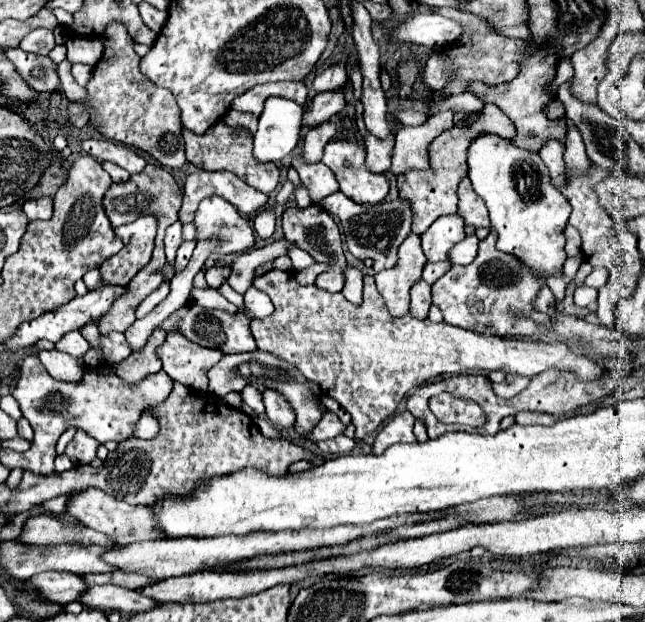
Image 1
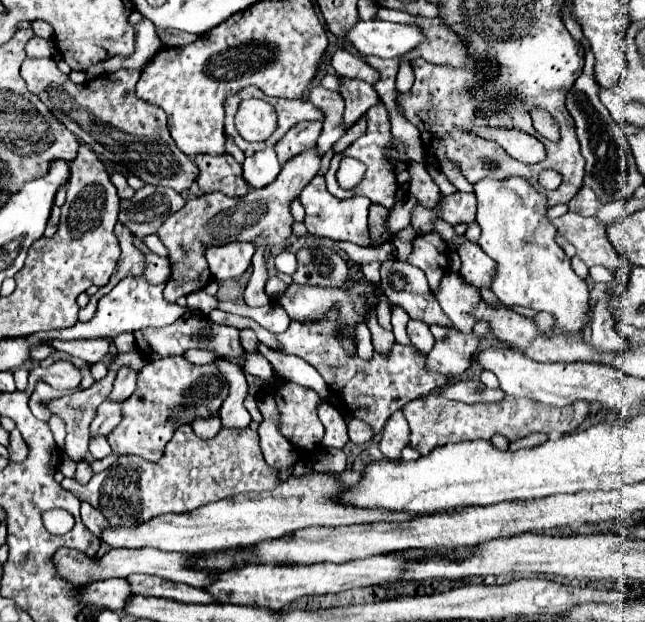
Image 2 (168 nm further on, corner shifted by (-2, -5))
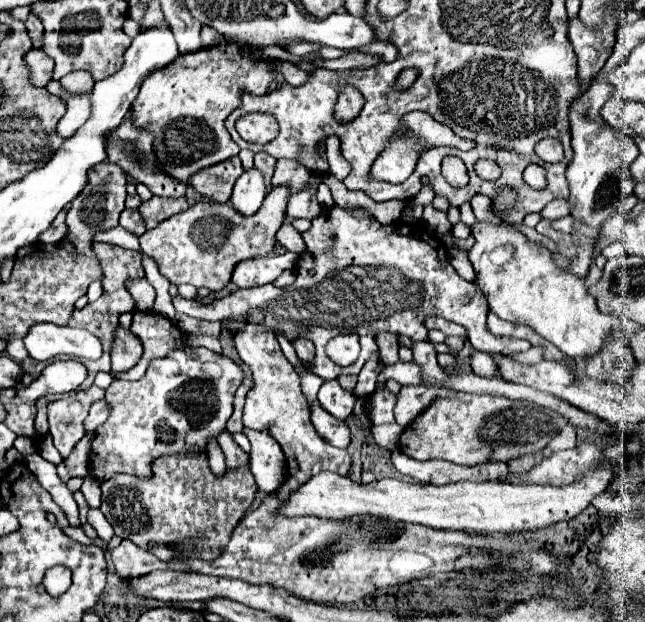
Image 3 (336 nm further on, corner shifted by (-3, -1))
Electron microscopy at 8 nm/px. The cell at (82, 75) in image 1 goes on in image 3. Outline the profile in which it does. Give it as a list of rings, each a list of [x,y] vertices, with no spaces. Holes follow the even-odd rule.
[[[69,72],[67,76],[61,78],[61,84],[69,92],[87,92],[93,88],[95,80],[87,72]]]

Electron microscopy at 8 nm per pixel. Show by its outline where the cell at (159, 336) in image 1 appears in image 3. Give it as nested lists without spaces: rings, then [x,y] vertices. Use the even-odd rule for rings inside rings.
[[[85,434],[77,446],[75,452],[65,458],[65,464],[69,466],[71,476],[87,476],[87,464],[89,464],[89,444],[93,442],[93,434]]]

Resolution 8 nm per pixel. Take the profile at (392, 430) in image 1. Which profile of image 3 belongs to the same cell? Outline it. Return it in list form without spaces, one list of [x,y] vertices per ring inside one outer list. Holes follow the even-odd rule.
[[[393,422],[393,424],[381,424],[381,426],[373,426],[371,428],[375,442],[385,448],[385,450],[397,450],[399,448],[399,436],[403,432],[403,428]]]

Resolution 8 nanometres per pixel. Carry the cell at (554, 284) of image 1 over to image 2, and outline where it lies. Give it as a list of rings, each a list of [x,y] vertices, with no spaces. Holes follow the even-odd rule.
[[[540,312],[540,314],[534,316],[534,324],[538,326],[540,334],[544,334],[544,336],[548,336],[552,332],[552,326],[550,326],[552,324],[552,316],[548,316],[544,312]]]

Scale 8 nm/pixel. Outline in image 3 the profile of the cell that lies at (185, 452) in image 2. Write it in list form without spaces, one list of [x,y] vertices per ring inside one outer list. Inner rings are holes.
[[[199,450],[157,458],[149,480],[117,474],[105,480],[101,490],[101,512],[119,538],[129,538],[135,544],[153,550],[161,560],[177,556],[171,548],[177,542],[191,544],[199,558],[211,560],[219,548],[229,542],[235,524],[251,506],[257,494],[257,482],[253,480],[249,464],[235,470],[227,468],[221,476],[215,476],[209,468],[207,452]]]

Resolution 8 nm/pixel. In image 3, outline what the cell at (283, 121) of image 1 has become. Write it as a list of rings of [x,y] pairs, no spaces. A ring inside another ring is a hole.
[[[249,168],[241,174],[241,178],[235,182],[233,188],[233,196],[231,196],[231,206],[235,210],[239,210],[241,214],[249,216],[253,212],[257,212],[257,208],[261,206],[263,198],[267,194],[267,184],[265,184],[265,176],[259,168]]]

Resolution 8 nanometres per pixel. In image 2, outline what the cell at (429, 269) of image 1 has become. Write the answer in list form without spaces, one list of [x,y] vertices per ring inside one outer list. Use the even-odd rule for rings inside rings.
[[[450,272],[444,276],[436,298],[456,330],[472,332],[474,318],[470,312],[480,302],[480,292],[472,284],[468,284],[458,272]]]

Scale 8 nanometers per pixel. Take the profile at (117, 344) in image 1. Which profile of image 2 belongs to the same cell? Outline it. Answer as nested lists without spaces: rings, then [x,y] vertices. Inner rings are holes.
[[[44,340],[46,346],[66,352],[70,356],[82,358],[90,364],[96,364],[104,358],[104,354],[108,352],[108,342],[106,340]]]

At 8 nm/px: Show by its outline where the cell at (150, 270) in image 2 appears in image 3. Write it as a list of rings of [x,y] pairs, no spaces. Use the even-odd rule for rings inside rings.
[[[137,278],[131,280],[131,284],[127,286],[129,294],[135,298],[137,304],[141,304],[141,310],[151,310],[153,308],[153,300],[155,300],[155,288],[149,284],[147,278]]]

